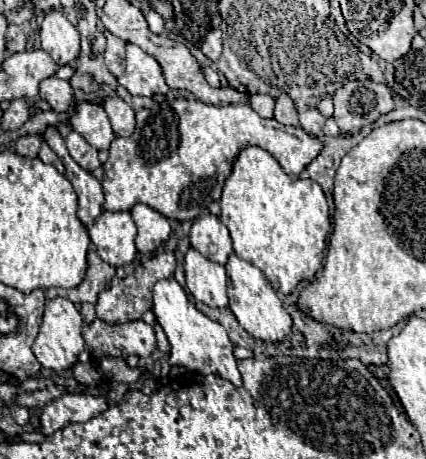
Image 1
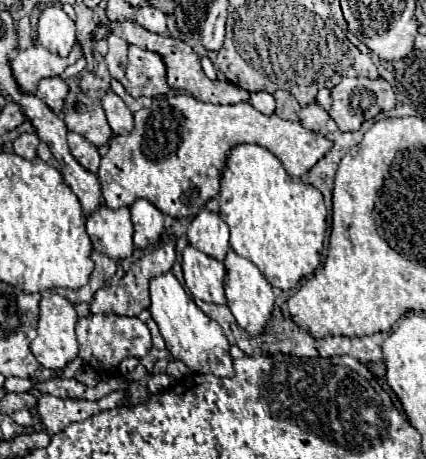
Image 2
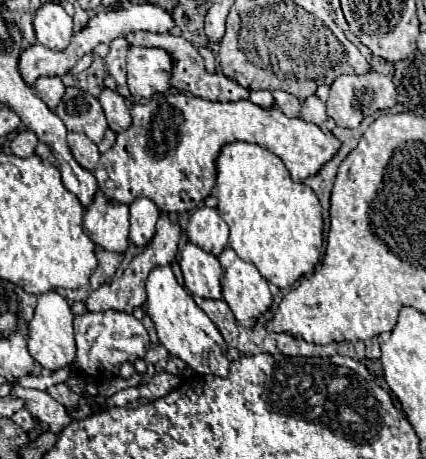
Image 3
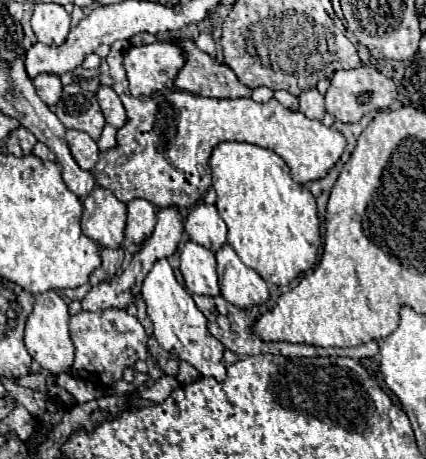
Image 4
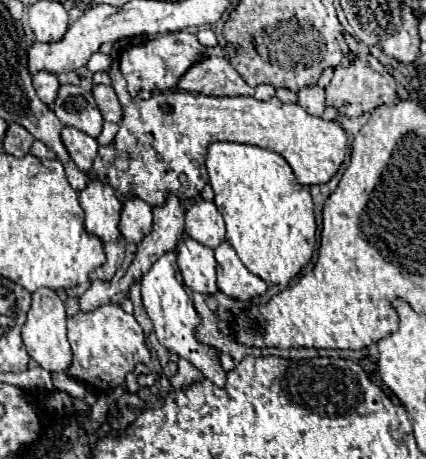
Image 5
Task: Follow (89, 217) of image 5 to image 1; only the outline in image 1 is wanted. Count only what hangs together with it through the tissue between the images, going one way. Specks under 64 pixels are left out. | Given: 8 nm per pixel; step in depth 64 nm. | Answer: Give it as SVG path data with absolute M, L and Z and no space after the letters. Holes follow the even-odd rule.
M102 212L90 226L88 234L100 258L112 266L124 266L136 256L136 226L130 212Z

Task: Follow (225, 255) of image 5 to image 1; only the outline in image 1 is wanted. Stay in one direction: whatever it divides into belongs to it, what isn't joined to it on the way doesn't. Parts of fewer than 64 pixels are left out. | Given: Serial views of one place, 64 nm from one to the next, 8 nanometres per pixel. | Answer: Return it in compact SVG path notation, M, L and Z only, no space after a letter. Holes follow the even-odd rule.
M230 254L226 262L226 272L228 272L228 300L230 300L230 310L234 312L238 324L254 338L266 340L266 342L276 342L282 340L292 326L290 316L282 308L282 300L276 296L276 290L270 286L266 276L250 262L238 258L236 254Z

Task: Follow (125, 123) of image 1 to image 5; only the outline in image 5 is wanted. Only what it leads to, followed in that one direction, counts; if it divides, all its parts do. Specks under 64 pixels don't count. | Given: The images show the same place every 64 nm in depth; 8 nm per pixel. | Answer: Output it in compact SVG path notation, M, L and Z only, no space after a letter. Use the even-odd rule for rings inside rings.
M96 84L92 94L94 94L94 100L96 100L104 120L108 120L108 122L120 122L122 120L122 106L120 106L112 86Z

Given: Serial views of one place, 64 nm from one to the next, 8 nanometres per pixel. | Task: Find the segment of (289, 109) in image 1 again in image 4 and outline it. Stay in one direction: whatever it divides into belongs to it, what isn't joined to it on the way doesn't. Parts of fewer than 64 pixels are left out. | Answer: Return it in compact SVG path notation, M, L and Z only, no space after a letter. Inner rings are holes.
M276 90L276 92L274 92L274 98L276 98L280 104L284 104L286 108L290 108L290 110L296 110L296 108L298 108L298 98L292 96L292 94L286 92L286 90Z

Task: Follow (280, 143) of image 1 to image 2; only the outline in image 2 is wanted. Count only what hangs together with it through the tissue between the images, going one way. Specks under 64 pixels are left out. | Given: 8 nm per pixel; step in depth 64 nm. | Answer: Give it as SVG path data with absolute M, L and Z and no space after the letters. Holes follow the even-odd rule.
M180 94L180 96L158 96L152 100L150 108L142 108L134 112L134 128L126 136L112 136L108 154L100 160L98 168L98 180L102 184L102 196L108 208L116 210L122 206L130 206L138 198L150 200L160 212L172 216L172 218L184 218L184 216L196 216L196 212L202 210L202 206L218 194L220 188L220 176L224 170L224 158L226 152L242 142L258 144L266 150L270 150L286 168L286 172L292 178L302 178L310 172L310 168L324 158L330 148L332 140L326 136L304 128L300 122L284 120L278 114L262 114L258 112L250 102L240 104L206 104L196 100L194 96Z

